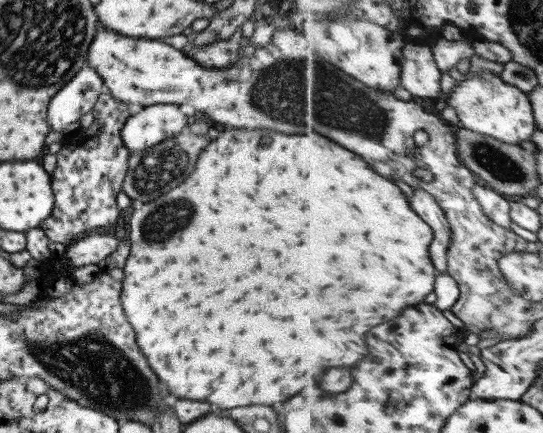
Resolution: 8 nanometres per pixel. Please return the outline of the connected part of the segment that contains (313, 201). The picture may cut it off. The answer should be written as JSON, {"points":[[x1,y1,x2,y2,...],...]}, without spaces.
{"points":[[263,129,221,131,205,145,201,155,197,155,195,169,185,181,157,199,143,203,139,210,133,210,128,220,131,251,122,267,124,276,119,299,147,365,153,369,157,379,167,385,169,393,181,399,205,401,219,409,231,409,251,403,281,403,303,389,295,387,301,385,299,377,319,381,329,367,345,367,363,361,369,353,365,337,373,327,395,319,409,305,423,303,425,297,436,289,435,279,439,271,429,255,434,231,411,209,411,205,393,181,375,173,359,155,353,157,349,149,323,135,281,135]]}

